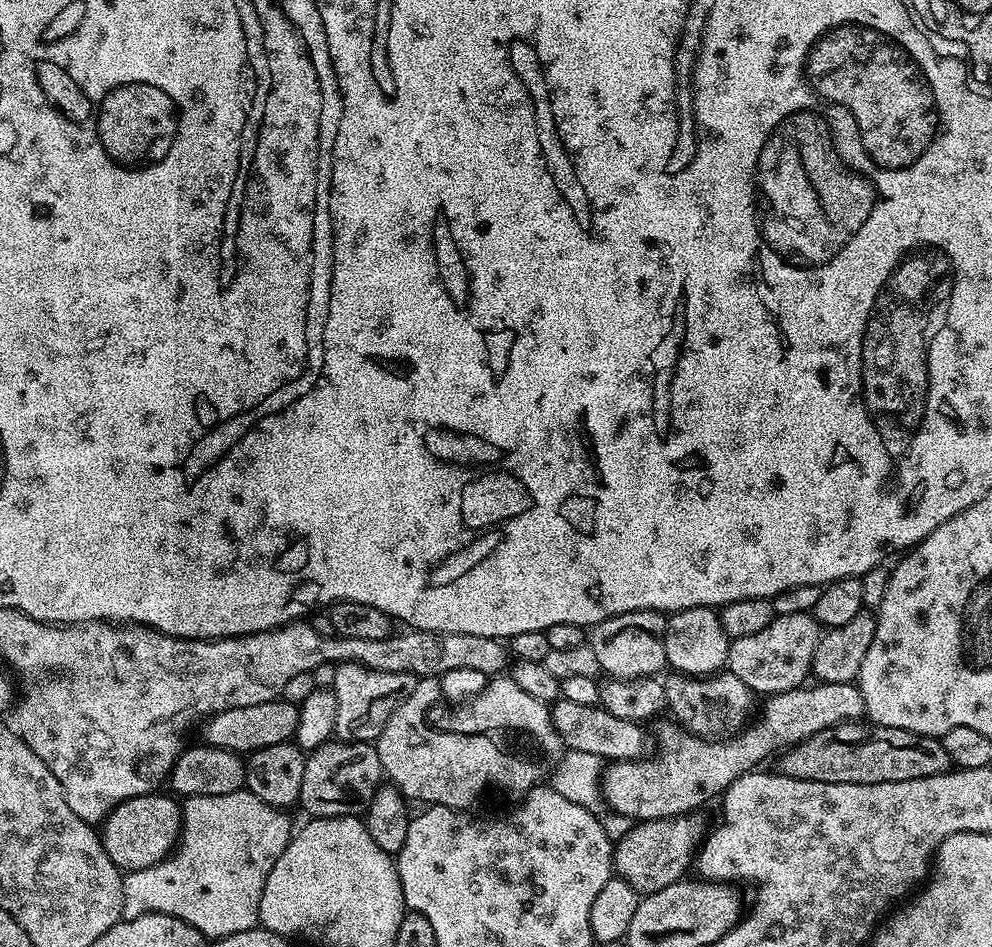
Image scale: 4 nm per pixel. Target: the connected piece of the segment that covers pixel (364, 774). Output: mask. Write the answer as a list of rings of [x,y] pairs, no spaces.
[[[331,739],[307,753],[302,774],[302,790],[298,801],[309,817],[363,817],[368,811],[376,789],[382,784],[382,769],[375,743]]]

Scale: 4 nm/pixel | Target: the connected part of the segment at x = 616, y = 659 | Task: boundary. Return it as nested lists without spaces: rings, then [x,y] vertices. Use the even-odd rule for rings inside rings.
[[[638,610],[606,618],[595,625],[590,632],[590,648],[596,664],[605,673],[605,677],[614,680],[637,680],[643,676],[656,676],[665,671],[666,626],[668,616],[654,610]]]

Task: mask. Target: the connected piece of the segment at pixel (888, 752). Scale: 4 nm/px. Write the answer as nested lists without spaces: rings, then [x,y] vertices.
[[[849,722],[818,730],[818,734],[791,745],[779,760],[778,772],[782,776],[814,782],[855,784],[934,778],[934,774],[942,774],[953,767],[950,754],[946,754],[946,746],[942,746],[939,738],[914,734],[901,728],[877,726],[871,722]]]

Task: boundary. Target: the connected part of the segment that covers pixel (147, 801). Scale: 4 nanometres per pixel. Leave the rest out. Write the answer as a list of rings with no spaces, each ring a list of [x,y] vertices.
[[[149,794],[135,796],[108,812],[99,825],[100,841],[114,866],[127,874],[146,870],[167,858],[180,839],[182,808],[171,795]]]

